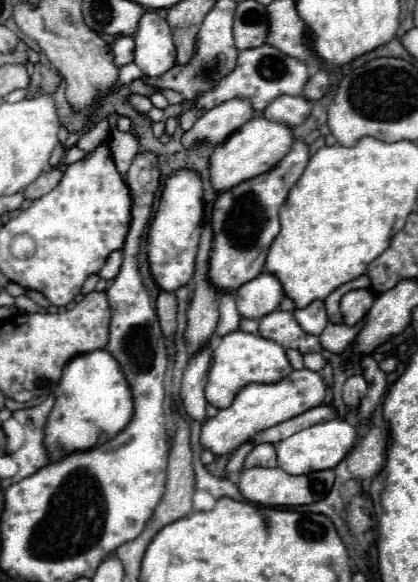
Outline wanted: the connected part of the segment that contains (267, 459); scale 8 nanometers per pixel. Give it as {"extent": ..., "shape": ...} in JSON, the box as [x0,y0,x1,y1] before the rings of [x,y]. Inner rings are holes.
{"extent":[243,443,277,469],"shape":[[[261,443],[255,445],[255,449],[247,455],[243,469],[251,467],[277,467],[277,457],[275,457],[275,445],[271,443]]]}

